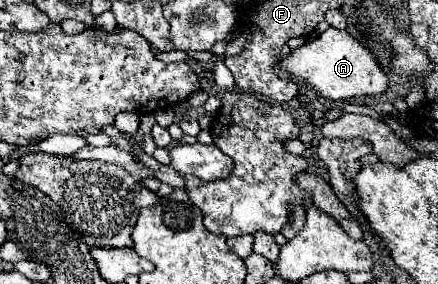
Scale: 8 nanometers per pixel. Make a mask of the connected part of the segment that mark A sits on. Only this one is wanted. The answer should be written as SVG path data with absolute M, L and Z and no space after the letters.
M328 28L316 40L304 44L298 50L280 62L288 74L302 76L310 86L314 86L322 96L332 100L346 100L352 96L366 96L366 94L382 94L388 88L388 76L374 58L374 54L356 40L350 32Z

